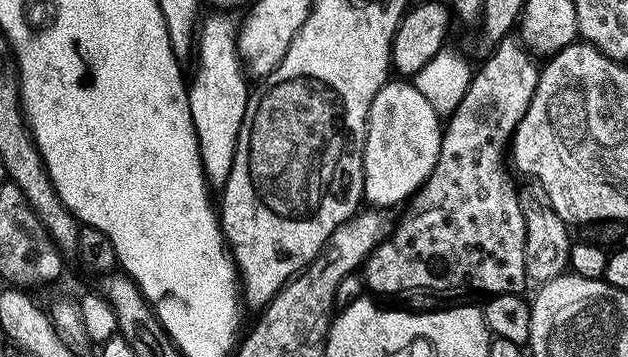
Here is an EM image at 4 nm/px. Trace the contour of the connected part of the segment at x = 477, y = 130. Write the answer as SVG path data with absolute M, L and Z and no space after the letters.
M511 35L497 42L494 54L483 63L482 66L473 70L470 86L464 92L459 105L448 117L442 131L442 142L438 158L434 164L434 170L427 177L422 188L414 194L409 202L411 213L406 213L397 218L396 224L386 238L381 241L366 257L360 269L360 276L365 288L371 294L374 293L406 293L409 289L458 289L461 285L471 285L479 289L482 295L493 295L495 293L522 293L527 288L526 268L524 267L524 247L526 246L526 224L524 223L524 211L522 210L522 198L519 190L514 190L514 181L510 178L511 170L508 168L508 146L513 138L520 119L524 119L524 111L528 111L528 103L532 103L532 95L538 86L538 74L540 65L535 54L531 53L517 36Z

